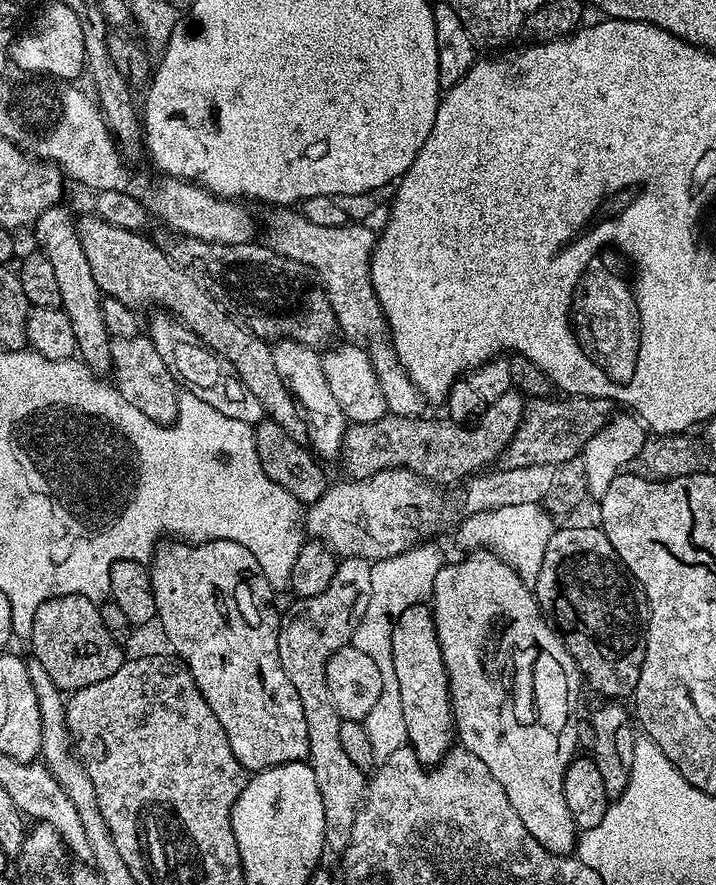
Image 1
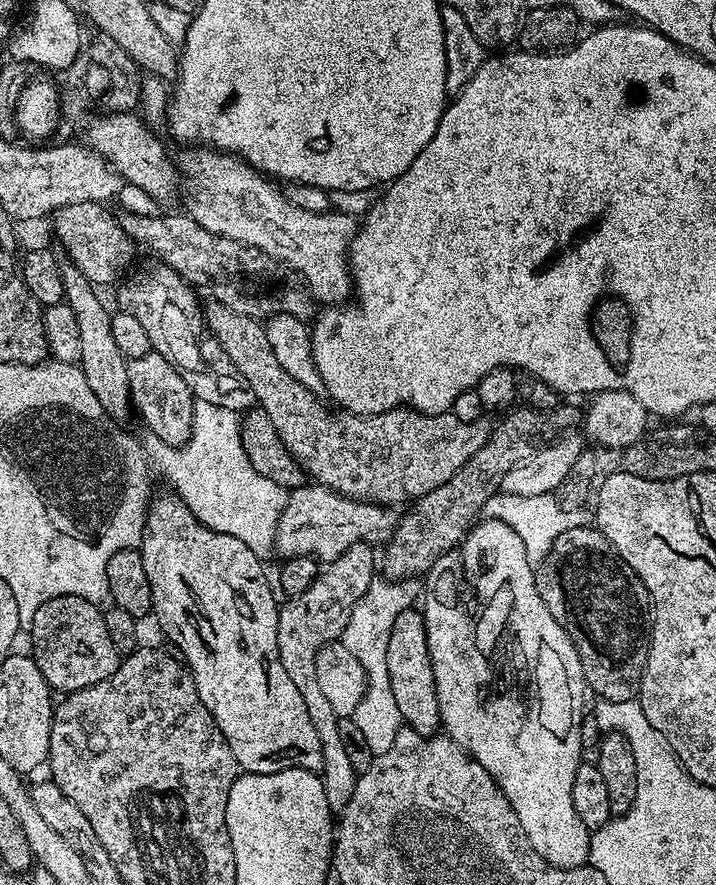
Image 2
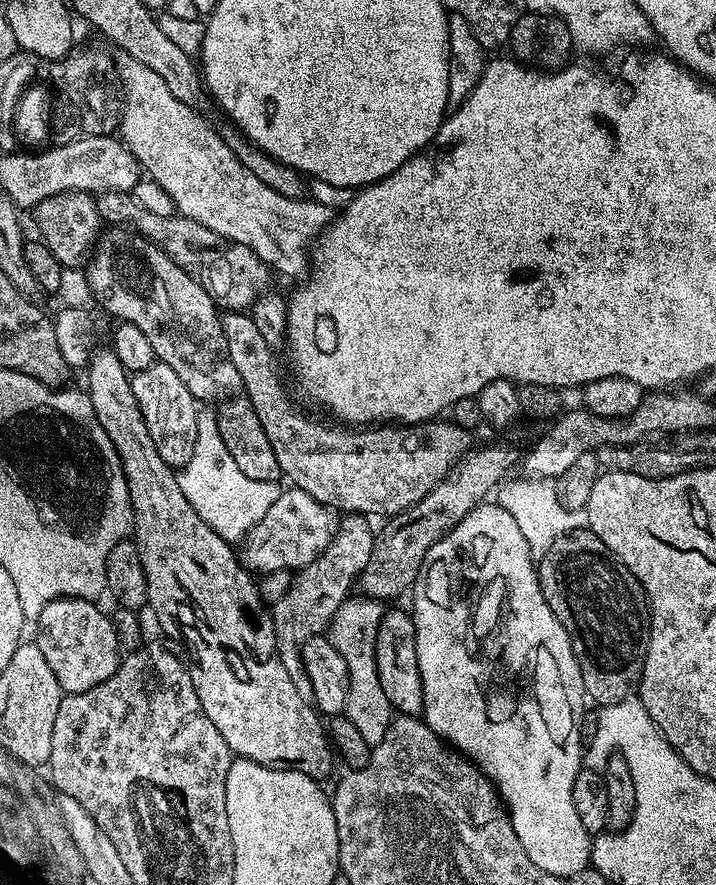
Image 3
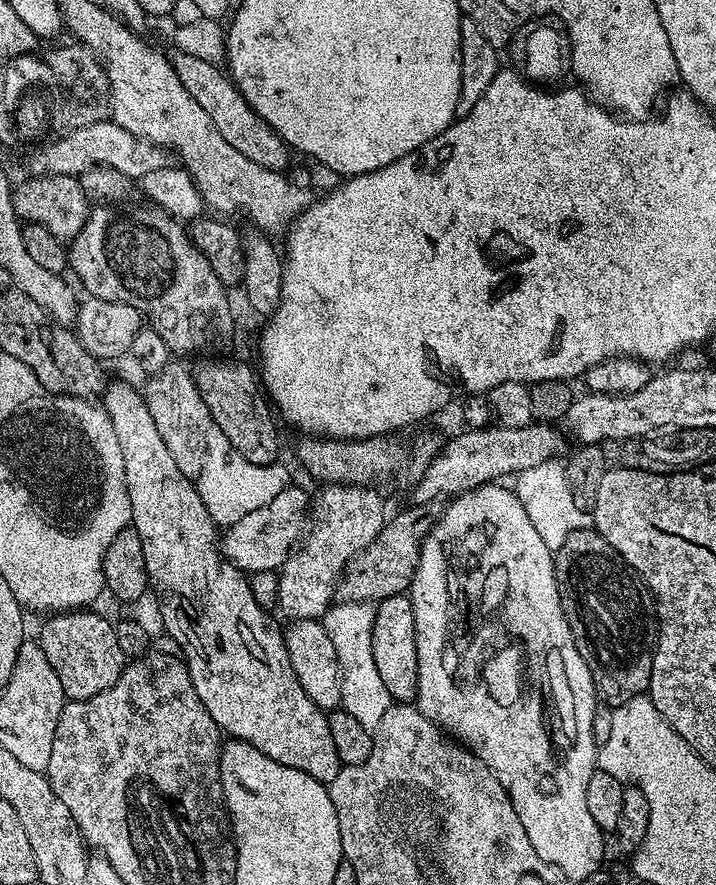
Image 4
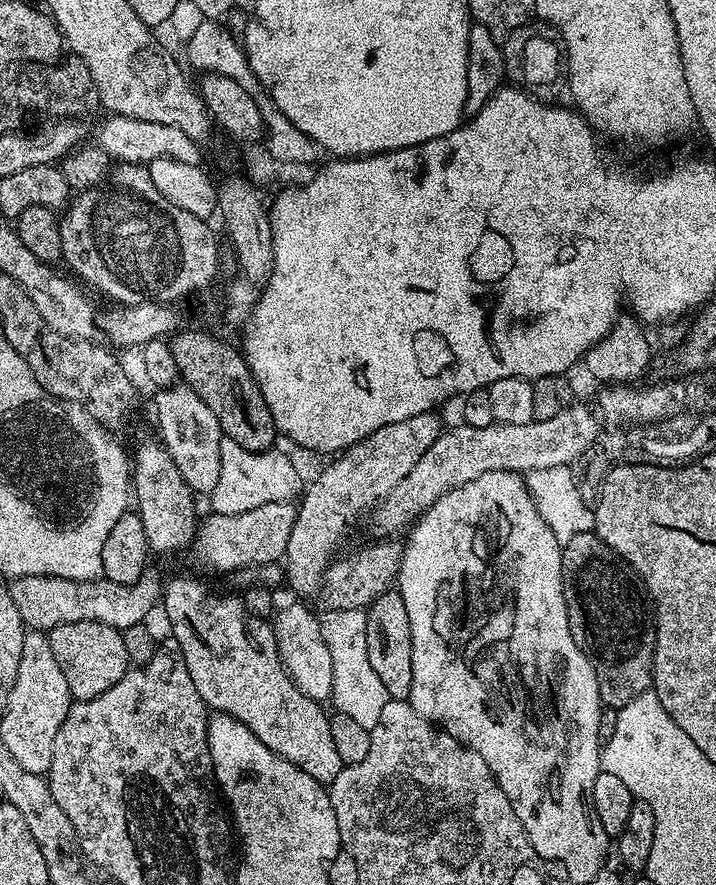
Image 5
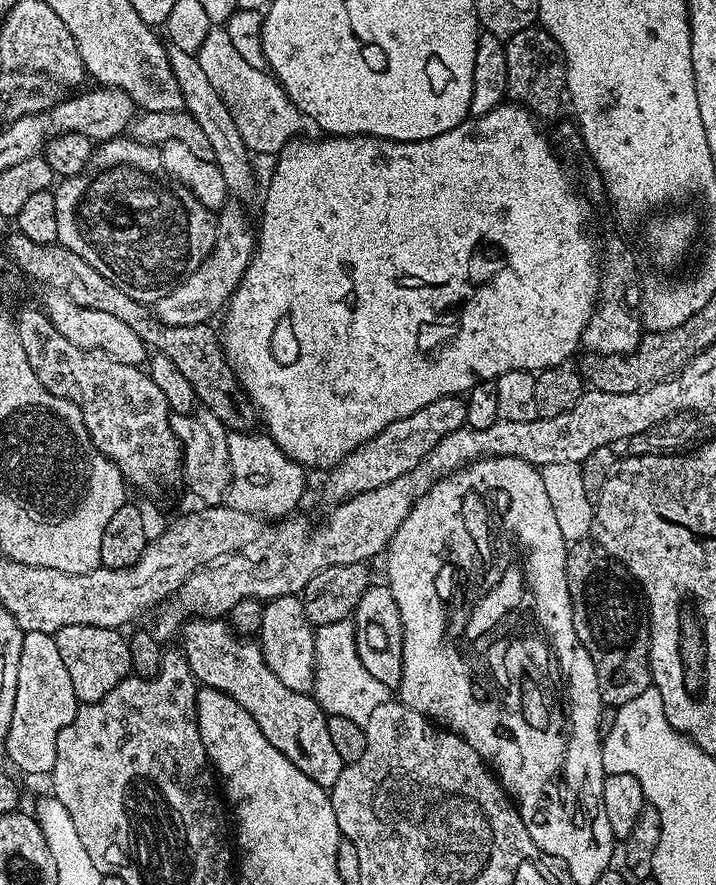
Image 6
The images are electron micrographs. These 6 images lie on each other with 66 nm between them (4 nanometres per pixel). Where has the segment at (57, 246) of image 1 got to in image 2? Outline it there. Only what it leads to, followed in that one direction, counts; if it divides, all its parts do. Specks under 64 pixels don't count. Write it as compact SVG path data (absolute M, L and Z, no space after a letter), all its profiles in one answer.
M71 262L61 263L62 286L64 287L63 303L74 310L74 318L78 322L78 342L80 343L80 359L78 366L89 384L90 390L94 390L94 398L102 402L102 410L108 415L109 420L121 422L128 415L133 415L132 395L130 394L130 382L128 381L128 360L118 350L118 342L114 342L114 330L112 329L112 312L110 308L100 301L97 285L92 284L78 270L78 266Z

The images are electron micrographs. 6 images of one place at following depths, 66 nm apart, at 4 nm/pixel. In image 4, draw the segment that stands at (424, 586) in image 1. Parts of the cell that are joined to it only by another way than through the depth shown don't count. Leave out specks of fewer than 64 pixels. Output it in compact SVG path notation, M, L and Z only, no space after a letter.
M340 600L324 613L322 623L330 642L334 642L334 654L338 654L340 667L340 708L351 714L357 722L362 722L369 730L374 730L382 722L382 714L394 703L374 666L372 631L374 630L375 607L362 602Z

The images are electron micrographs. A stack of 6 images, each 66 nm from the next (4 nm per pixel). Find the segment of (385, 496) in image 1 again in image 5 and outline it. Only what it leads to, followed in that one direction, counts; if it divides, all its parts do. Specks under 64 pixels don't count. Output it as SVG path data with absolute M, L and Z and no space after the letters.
M283 500L282 502L266 502L266 506L254 506L254 510L246 510L242 514L218 514L212 512L201 519L196 526L196 537L190 545L193 552L204 564L217 568L220 572L234 572L238 568L248 568L251 564L272 566L283 557L286 546L290 542L290 530L294 530L297 505Z

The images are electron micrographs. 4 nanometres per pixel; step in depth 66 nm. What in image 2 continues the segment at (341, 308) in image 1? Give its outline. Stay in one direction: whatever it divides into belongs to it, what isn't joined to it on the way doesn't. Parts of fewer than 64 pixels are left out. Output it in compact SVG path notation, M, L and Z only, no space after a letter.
M200 146L193 148L196 149L193 152L182 153L180 162L178 160L179 175L185 181L188 179L188 188L192 191L187 211L193 220L214 234L249 244L282 261L300 274L313 297L321 305L340 306L347 301L344 300L347 296L349 299L353 295L354 285L348 267L348 248L358 231L357 217L335 210L327 212L302 210L302 206L294 206L294 202L285 198L283 191L271 179L248 167L245 161L235 155L225 154L219 150L205 150Z

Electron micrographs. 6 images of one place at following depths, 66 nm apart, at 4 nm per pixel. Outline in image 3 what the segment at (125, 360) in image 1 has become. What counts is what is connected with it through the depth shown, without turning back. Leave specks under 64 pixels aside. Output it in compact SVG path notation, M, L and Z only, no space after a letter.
M151 364L141 372L131 373L131 378L134 398L138 398L142 418L146 418L146 426L162 458L173 468L183 469L196 452L201 413L197 400L190 394L186 382L182 382L182 378L174 370L170 370L168 364Z

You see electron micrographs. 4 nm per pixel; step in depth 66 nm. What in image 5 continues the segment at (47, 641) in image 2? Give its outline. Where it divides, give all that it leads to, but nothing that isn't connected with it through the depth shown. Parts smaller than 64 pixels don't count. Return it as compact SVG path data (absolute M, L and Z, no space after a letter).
M93 620L66 622L51 628L47 637L50 654L54 654L58 670L62 670L66 677L66 686L73 701L93 700L98 698L98 694L106 694L106 690L110 690L110 686L114 686L118 678L128 673L130 663L123 641L123 631L119 628L111 628Z

